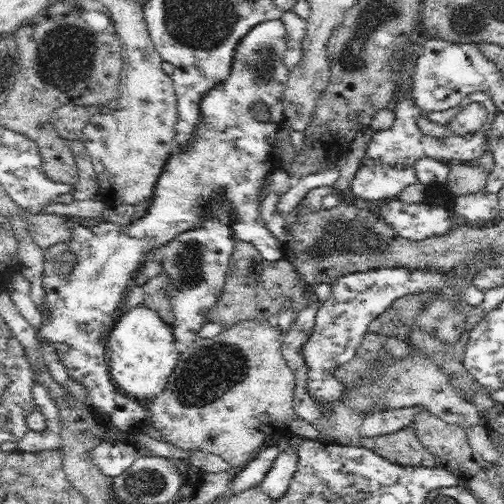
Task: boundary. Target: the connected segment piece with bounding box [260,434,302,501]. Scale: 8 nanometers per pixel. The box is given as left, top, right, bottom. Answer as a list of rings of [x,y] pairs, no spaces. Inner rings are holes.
[[[288,434],[290,446],[280,450],[280,454],[273,460],[272,468],[266,472],[262,480],[261,489],[274,500],[282,498],[288,492],[288,486],[292,480],[298,462],[297,444],[301,441],[300,436]]]

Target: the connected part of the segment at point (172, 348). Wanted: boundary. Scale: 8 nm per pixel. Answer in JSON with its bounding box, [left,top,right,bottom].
[105,305,179,402]

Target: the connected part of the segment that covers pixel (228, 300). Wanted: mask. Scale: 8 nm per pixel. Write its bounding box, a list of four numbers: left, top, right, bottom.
[208,239,318,329]

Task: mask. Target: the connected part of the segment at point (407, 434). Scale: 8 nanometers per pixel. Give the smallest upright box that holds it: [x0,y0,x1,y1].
[357,425,437,468]

